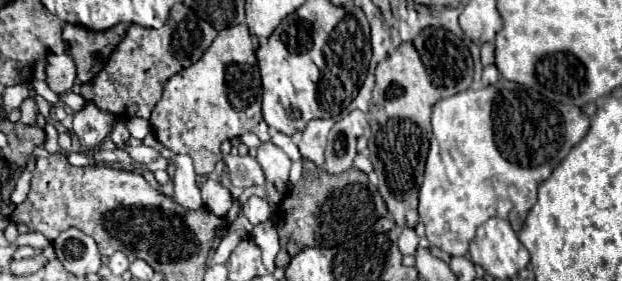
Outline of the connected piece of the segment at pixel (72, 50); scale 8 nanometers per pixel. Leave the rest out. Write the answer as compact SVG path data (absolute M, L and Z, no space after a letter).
M75 24L63 26L63 40L67 40L67 50L77 66L77 78L83 84L101 72L115 46L123 40L127 28L127 24L117 24L105 32L91 32L89 28Z

